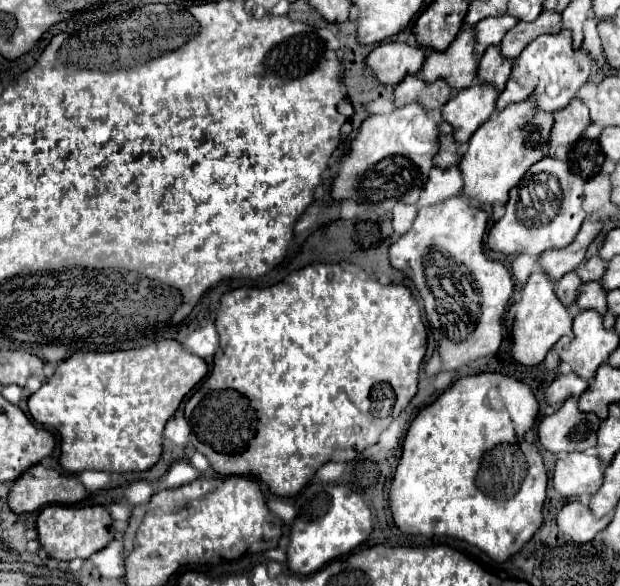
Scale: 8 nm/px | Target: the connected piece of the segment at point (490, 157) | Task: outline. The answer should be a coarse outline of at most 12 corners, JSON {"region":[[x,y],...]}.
{"region":[[534,99],[496,111],[468,141],[462,193],[506,203],[546,157],[554,119]]}

